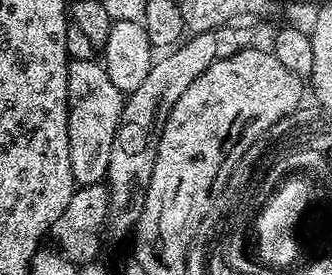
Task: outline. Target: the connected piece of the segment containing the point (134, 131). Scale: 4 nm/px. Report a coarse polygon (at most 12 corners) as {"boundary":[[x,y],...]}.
{"boundary":[[254,27],[186,37],[125,98],[107,164],[107,230],[136,227],[175,100]]}

